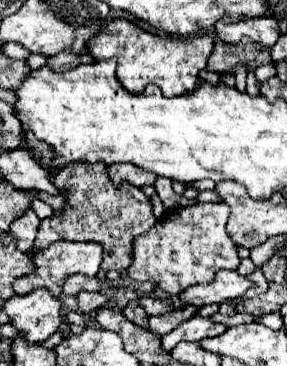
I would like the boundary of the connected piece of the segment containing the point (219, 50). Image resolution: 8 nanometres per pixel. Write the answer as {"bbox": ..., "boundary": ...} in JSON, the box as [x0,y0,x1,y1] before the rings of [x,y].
{"bbox":[206,37,270,73],"boundary":[[[216,37],[214,41],[214,51],[208,59],[206,69],[216,71],[216,73],[234,73],[238,64],[243,64],[246,70],[255,70],[258,65],[270,63],[270,51],[262,47],[260,43],[254,43],[250,39],[242,39],[240,43],[232,45]]]}

